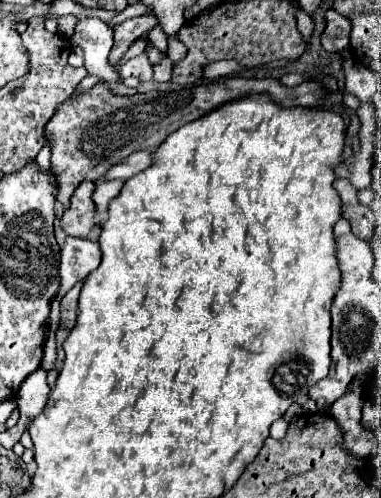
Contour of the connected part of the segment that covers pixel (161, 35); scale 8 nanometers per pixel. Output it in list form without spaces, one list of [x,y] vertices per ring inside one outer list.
[[[160,24],[156,25],[148,32],[148,37],[161,52],[166,52],[168,49],[166,34],[164,33]]]

